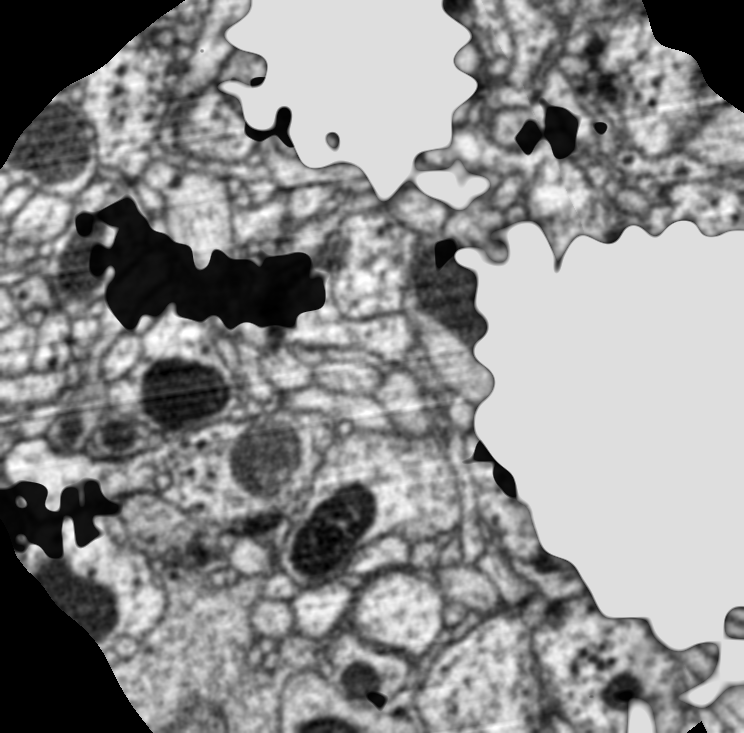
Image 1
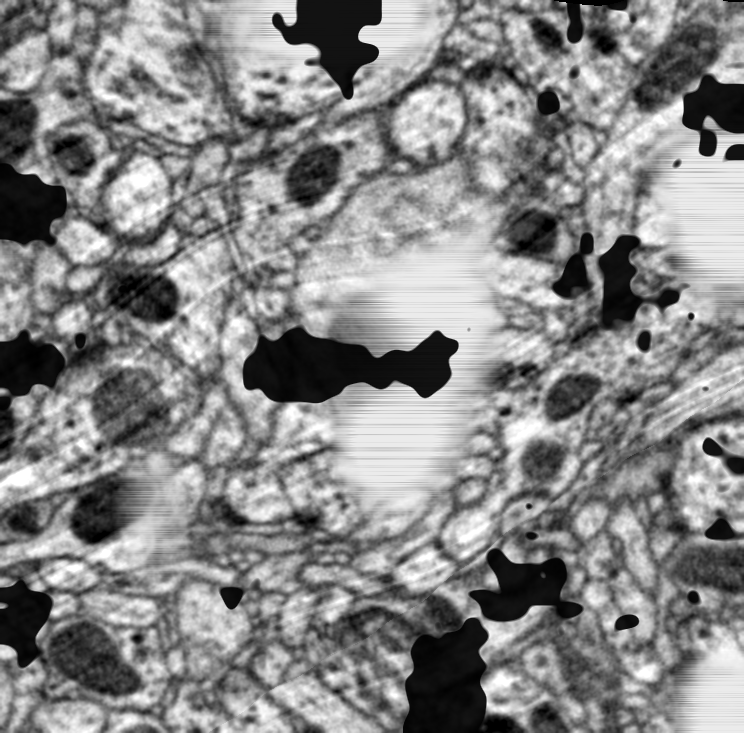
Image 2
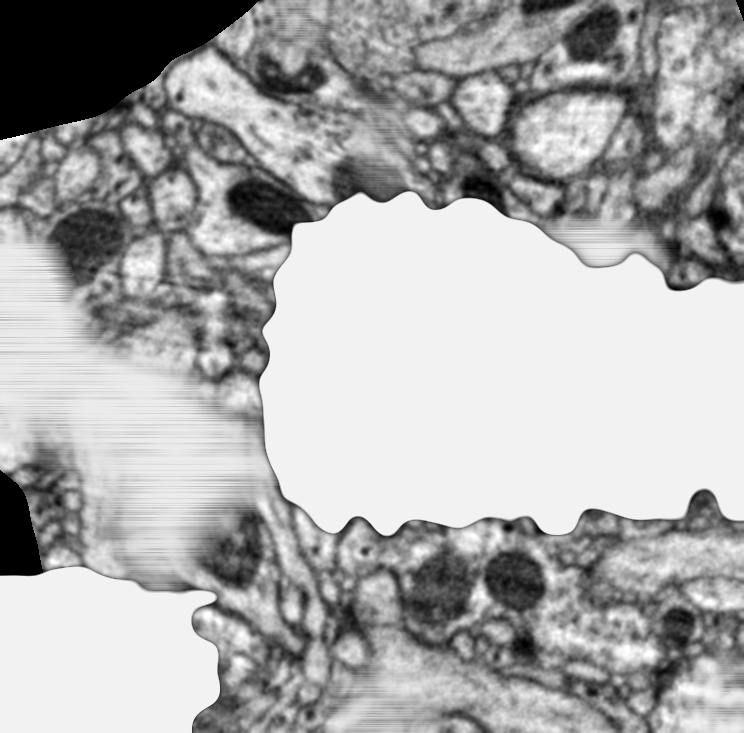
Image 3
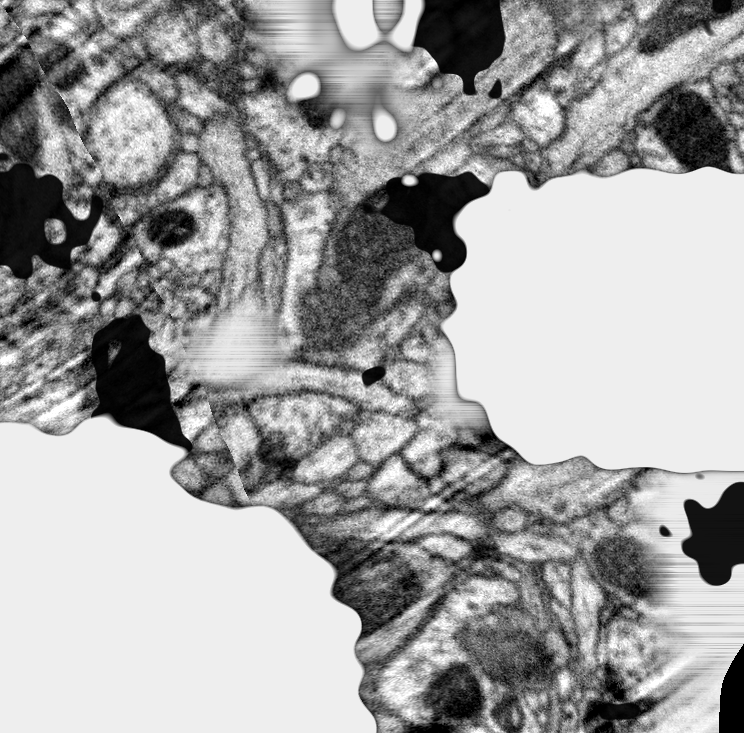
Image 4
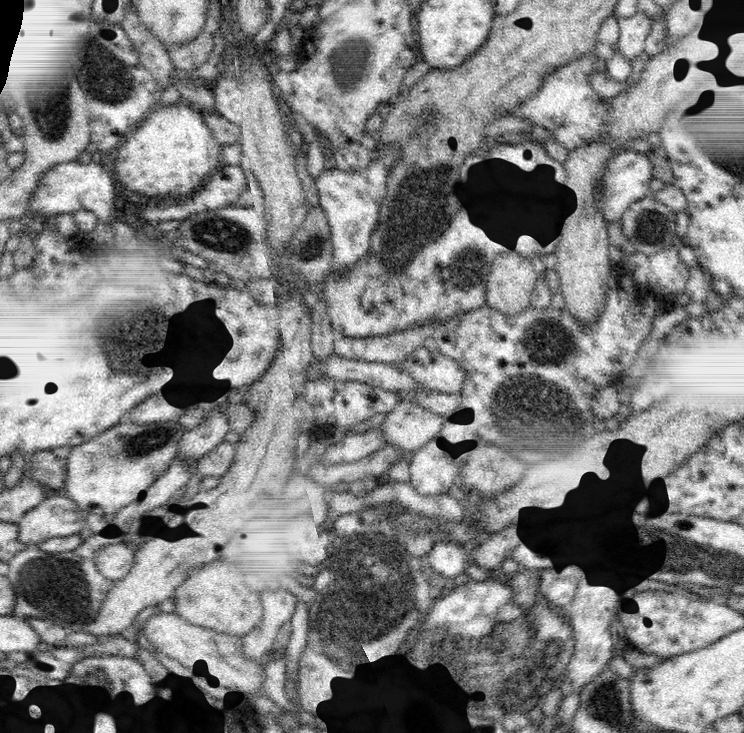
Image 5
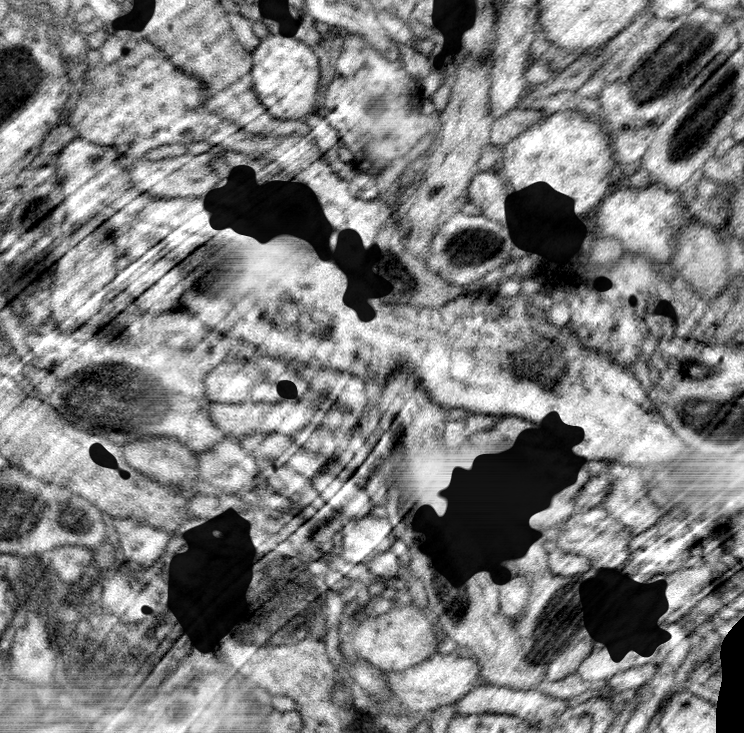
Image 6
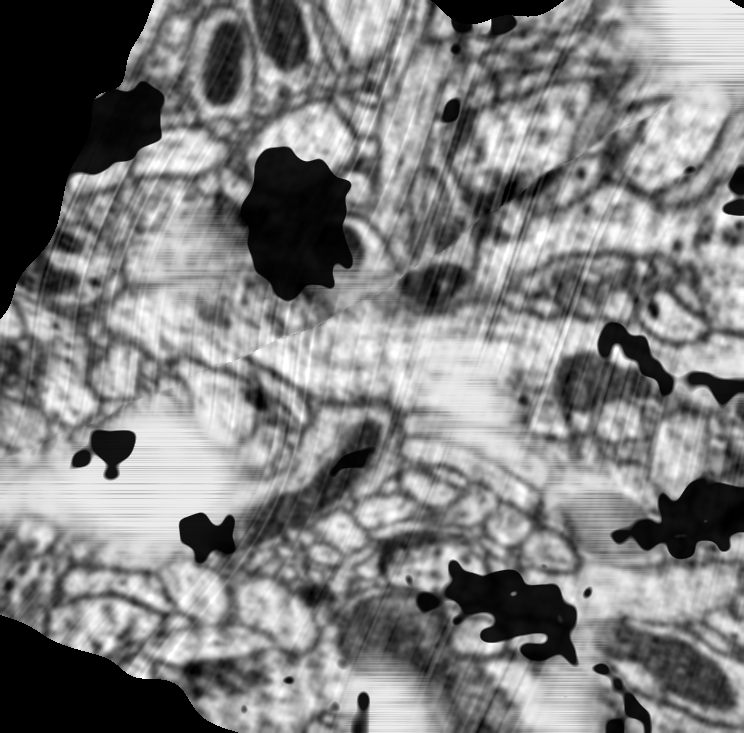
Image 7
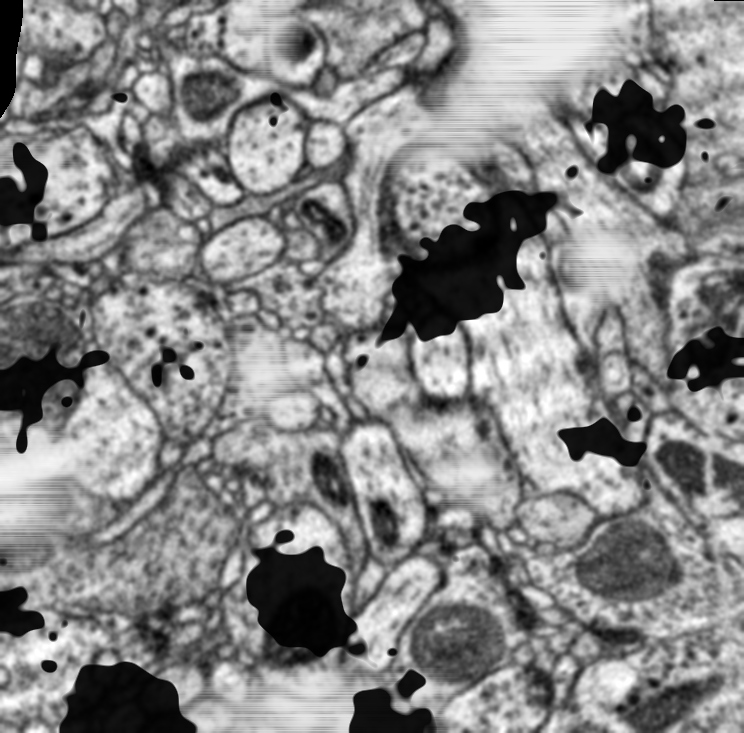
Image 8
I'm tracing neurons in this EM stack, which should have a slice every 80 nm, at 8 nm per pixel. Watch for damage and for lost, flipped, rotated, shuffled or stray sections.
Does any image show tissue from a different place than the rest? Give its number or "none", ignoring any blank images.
8

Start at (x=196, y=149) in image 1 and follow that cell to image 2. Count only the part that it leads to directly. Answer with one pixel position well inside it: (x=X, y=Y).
(x=268, y=665)

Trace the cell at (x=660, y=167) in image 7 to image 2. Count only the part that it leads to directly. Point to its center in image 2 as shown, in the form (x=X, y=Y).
(x=430, y=120)

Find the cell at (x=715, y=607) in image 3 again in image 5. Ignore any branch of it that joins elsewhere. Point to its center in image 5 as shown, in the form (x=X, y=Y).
(x=629, y=179)

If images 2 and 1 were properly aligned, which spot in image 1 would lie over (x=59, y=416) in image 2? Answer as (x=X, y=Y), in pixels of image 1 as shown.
(x=201, y=498)

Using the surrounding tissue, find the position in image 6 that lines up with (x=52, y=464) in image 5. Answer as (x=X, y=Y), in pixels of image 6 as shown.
(x=609, y=480)

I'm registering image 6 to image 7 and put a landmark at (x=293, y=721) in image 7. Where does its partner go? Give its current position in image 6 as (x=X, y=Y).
(x=310, y=725)

